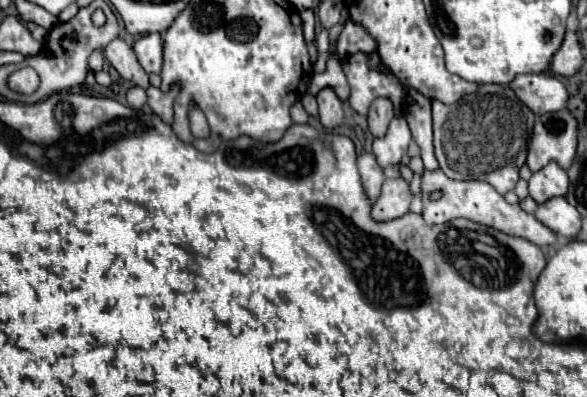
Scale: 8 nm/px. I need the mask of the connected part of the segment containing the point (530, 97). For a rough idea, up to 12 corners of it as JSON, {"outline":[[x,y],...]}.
{"outline":[[549,72],[517,74],[509,88],[535,116],[565,108]]}

